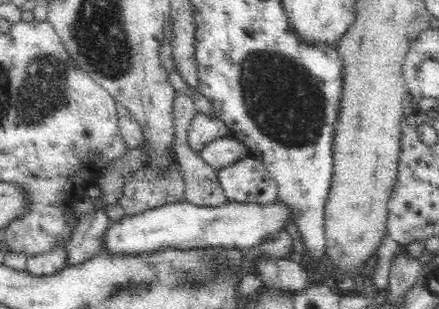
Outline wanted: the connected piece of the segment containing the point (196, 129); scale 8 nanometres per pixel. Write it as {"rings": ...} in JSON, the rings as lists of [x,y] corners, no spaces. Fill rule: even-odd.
{"rings":[[[200,112],[194,115],[187,132],[190,148],[195,151],[202,144],[228,136],[230,136],[230,129],[223,120],[220,120],[215,114],[210,116],[210,114]]]}

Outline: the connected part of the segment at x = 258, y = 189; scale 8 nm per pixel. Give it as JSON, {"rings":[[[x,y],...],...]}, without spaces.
{"rings":[[[252,156],[218,169],[216,175],[230,202],[271,205],[278,201],[276,181],[268,169]]]}

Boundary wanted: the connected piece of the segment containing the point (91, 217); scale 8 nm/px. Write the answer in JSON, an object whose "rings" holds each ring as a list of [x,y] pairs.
{"rings":[[[97,210],[81,214],[72,238],[66,242],[66,267],[75,267],[102,251],[104,232],[111,224],[111,215]]]}

